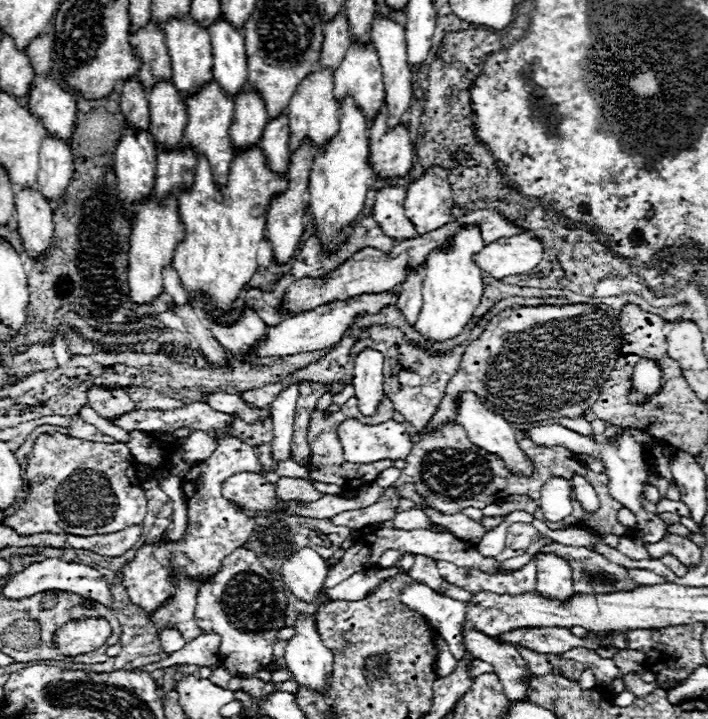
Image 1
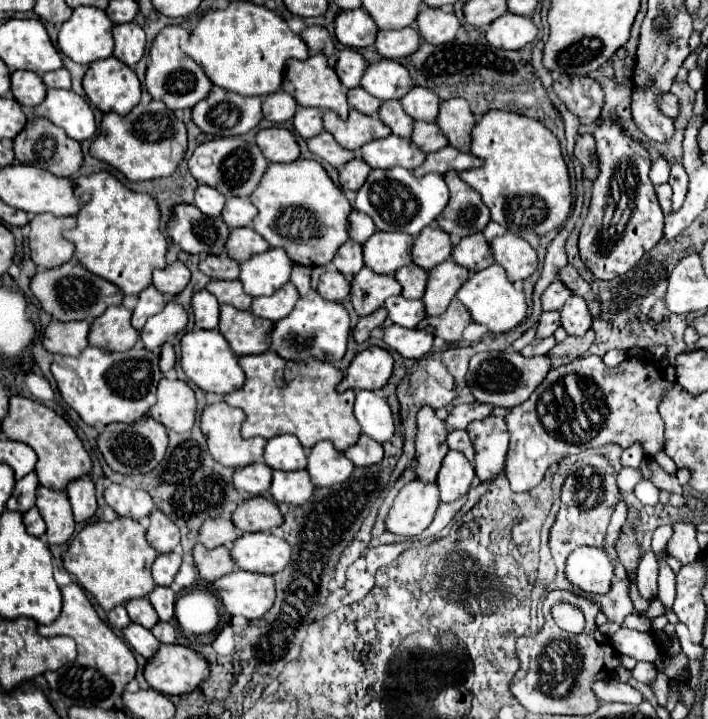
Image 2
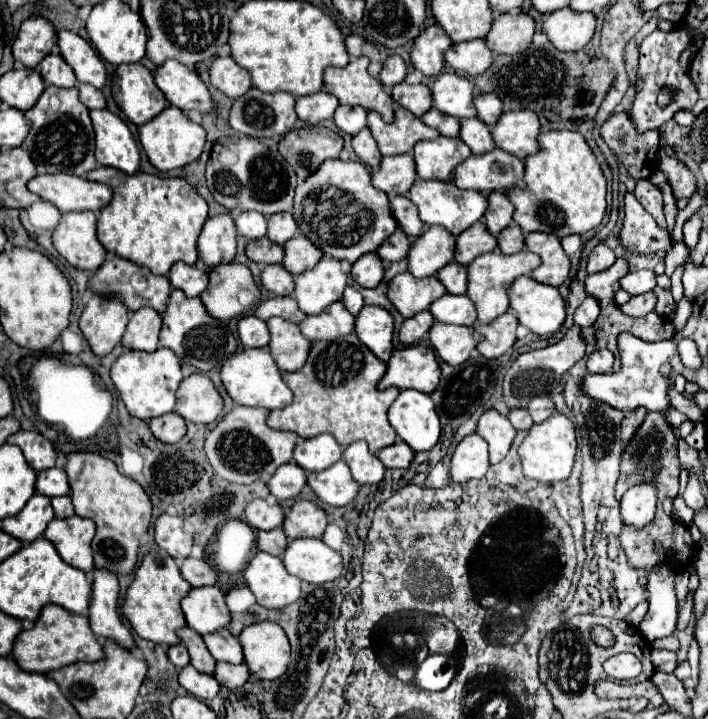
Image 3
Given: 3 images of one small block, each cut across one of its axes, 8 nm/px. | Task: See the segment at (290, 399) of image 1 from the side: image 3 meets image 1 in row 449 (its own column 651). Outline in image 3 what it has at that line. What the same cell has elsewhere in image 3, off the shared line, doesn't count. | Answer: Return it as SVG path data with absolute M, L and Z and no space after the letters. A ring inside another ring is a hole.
M634 270L620 280L622 290L634 294L644 294L656 288L656 274L652 270Z

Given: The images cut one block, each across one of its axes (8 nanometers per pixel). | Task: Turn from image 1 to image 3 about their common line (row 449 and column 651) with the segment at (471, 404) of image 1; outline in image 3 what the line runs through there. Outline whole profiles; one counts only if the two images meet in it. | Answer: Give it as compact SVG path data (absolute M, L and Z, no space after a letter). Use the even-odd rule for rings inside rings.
M636 484L622 496L620 506L622 506L624 524L644 526L654 518L656 490L658 488L654 488L654 484Z

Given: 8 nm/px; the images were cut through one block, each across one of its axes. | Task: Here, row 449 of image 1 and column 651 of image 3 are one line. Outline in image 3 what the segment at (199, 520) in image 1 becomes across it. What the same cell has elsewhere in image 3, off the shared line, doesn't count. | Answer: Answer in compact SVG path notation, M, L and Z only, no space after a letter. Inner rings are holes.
M634 194L624 196L624 226L620 232L624 248L634 254L666 252L670 246L670 236L666 230L658 228L654 218L644 210Z

